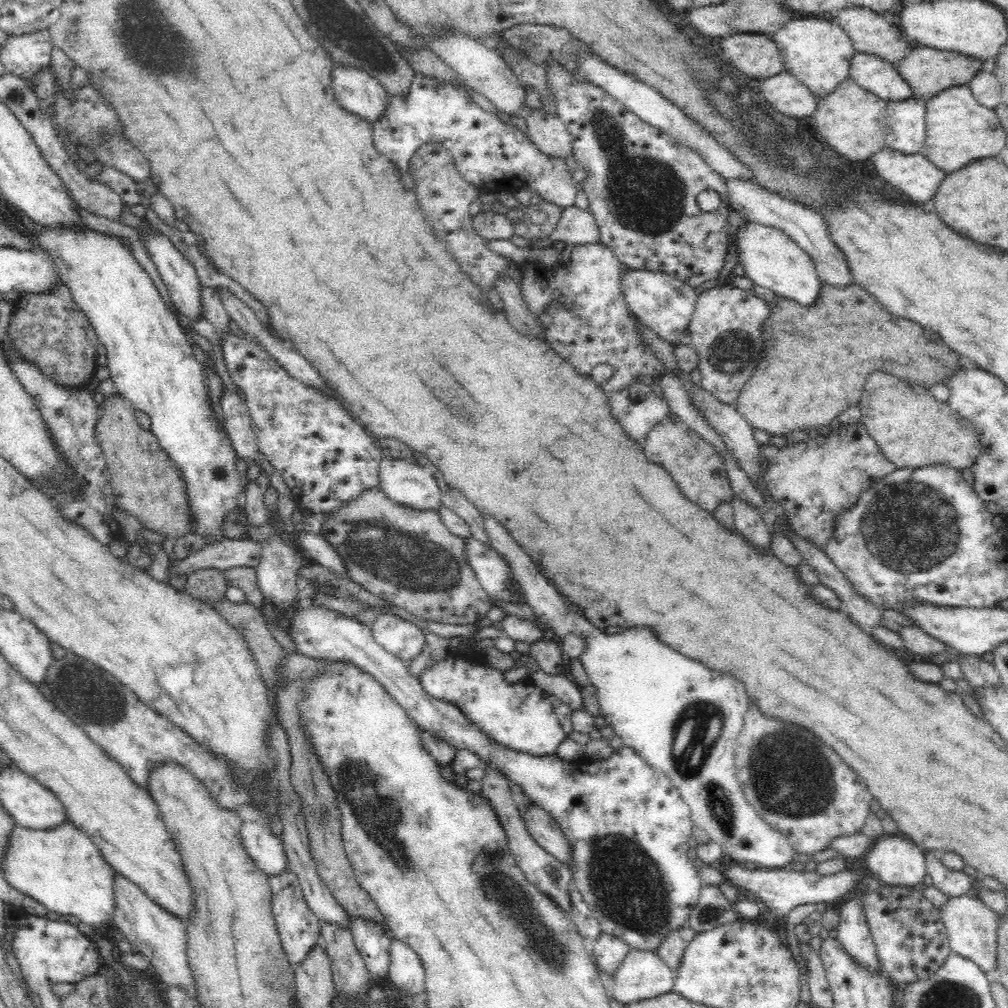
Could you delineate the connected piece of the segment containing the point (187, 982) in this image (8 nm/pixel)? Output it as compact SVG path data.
M114 872L115 912L112 919L125 939L142 956L150 961L151 973L158 982L177 986L186 992L196 993L194 975L186 954L186 925L180 917L168 913L125 876Z

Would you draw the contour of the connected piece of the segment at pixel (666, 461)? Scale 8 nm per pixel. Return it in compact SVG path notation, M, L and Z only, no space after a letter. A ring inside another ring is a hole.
M672 411L666 415L657 426L648 432L642 442L646 459L662 465L672 475L674 482L688 500L713 514L721 502L730 503L735 497L728 480L727 470L724 468L723 458L716 452L714 446L704 441Z

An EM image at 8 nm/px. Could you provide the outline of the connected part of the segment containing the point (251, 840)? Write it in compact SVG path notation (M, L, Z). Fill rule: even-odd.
M242 821L240 839L255 865L269 876L286 870L285 850L280 838L274 836L271 828L252 821Z

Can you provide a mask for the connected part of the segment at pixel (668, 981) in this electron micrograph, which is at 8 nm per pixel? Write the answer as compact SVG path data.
M630 949L613 978L611 998L627 1005L670 992L675 972L657 953Z

